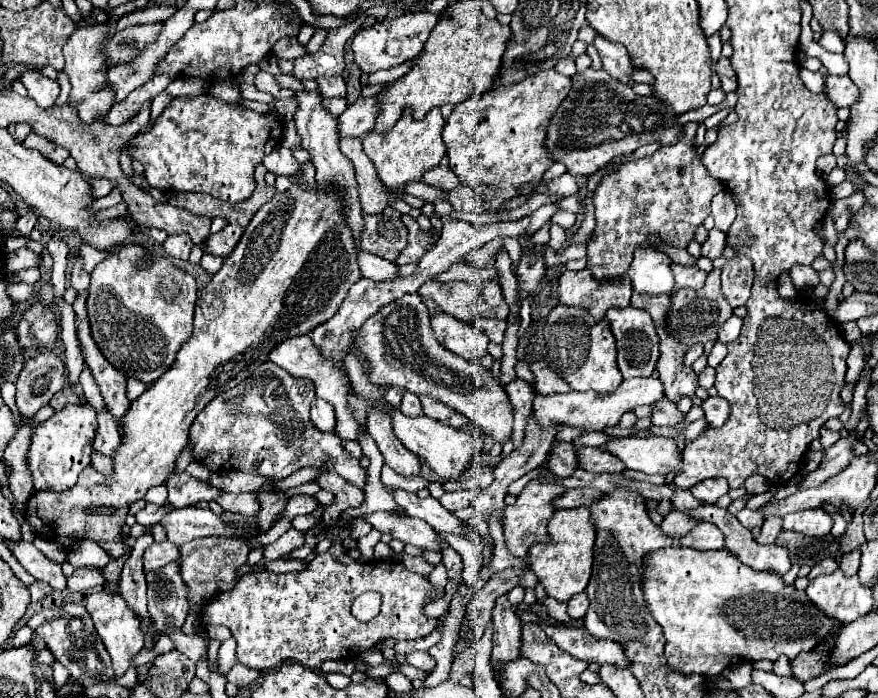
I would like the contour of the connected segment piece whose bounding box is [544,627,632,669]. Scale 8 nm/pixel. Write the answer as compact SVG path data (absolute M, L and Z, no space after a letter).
M544 627L544 633L566 653L570 653L574 659L596 663L598 667L614 665L618 669L630 669L630 659L626 655L626 649L610 639L598 639L590 635L586 629L574 629L574 627Z

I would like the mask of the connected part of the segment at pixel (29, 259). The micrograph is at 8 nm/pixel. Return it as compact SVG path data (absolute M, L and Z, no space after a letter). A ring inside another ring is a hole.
M28 247L16 249L16 251L6 255L6 271L8 273L18 273L22 269L40 267L40 265L42 265L42 257L38 253L34 253L34 251L30 251Z

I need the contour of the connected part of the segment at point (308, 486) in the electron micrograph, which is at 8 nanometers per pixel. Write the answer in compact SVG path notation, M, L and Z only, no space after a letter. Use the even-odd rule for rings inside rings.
M308 482L298 487L292 487L292 489L288 489L285 493L288 497L293 497L298 494L313 496L320 490L321 488L316 482Z

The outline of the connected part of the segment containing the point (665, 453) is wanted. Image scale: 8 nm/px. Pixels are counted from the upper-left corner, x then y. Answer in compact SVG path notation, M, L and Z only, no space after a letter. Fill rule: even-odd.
M650 435L644 439L614 439L604 449L614 453L628 469L636 469L648 475L678 475L684 467L682 451L678 451L676 443L668 437Z

